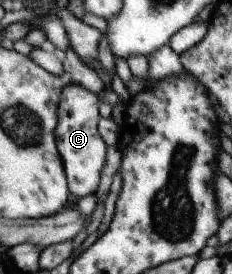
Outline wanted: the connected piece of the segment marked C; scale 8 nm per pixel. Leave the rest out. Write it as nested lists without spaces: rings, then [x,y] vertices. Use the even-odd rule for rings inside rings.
[[[70,85],[59,106],[58,150],[66,166],[68,182],[74,200],[95,194],[101,184],[103,168],[107,166],[107,144],[99,134],[99,98],[89,90]]]

